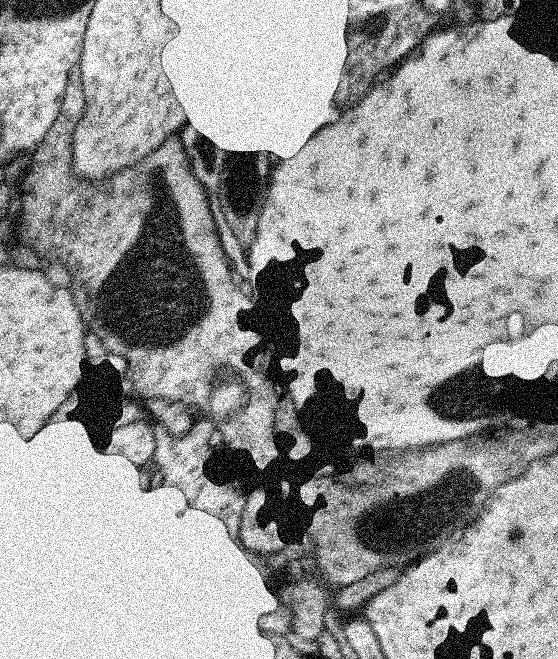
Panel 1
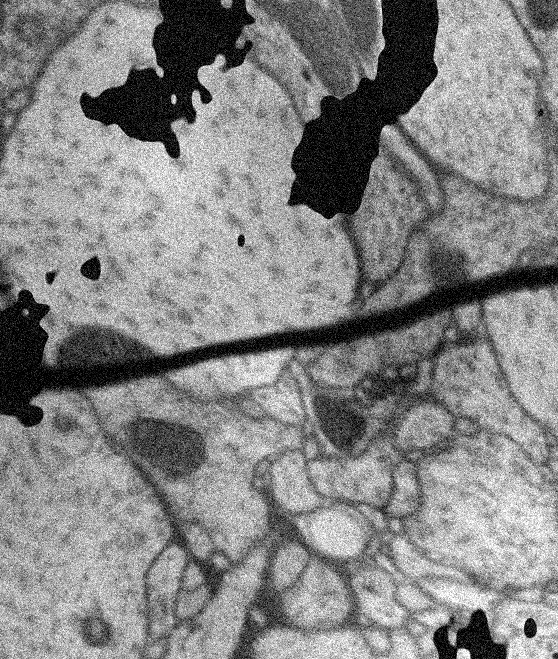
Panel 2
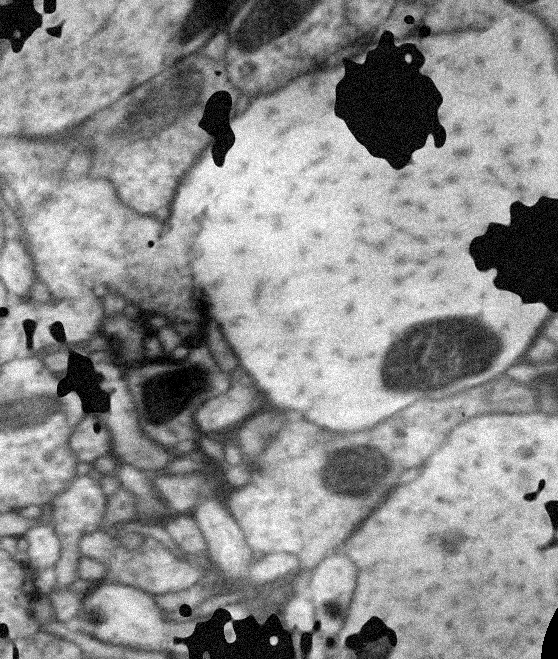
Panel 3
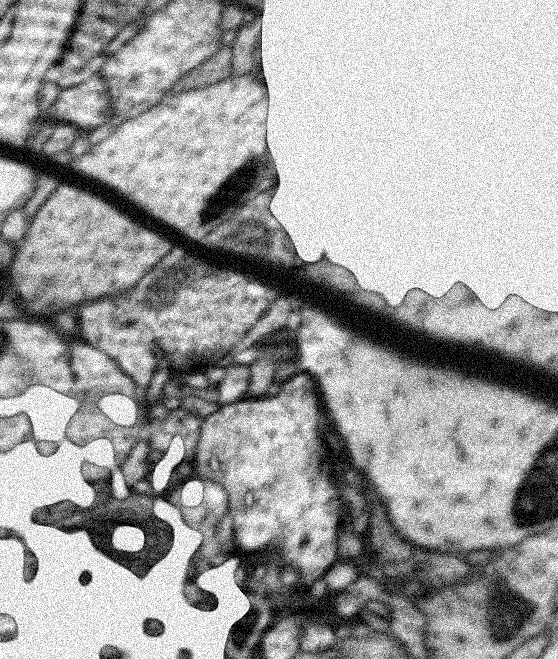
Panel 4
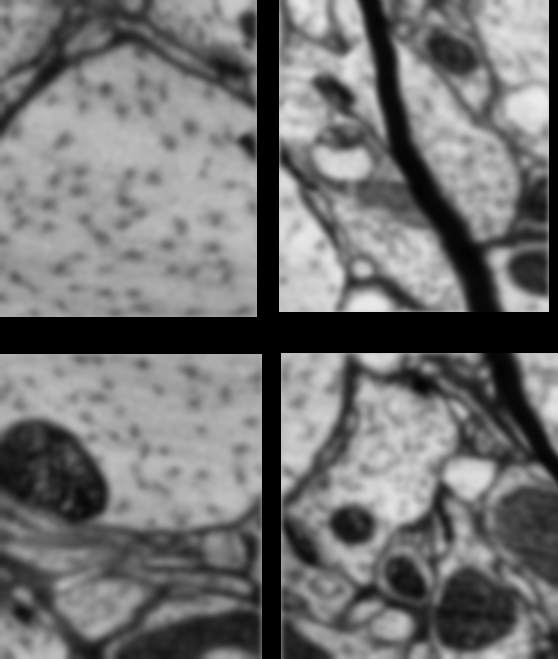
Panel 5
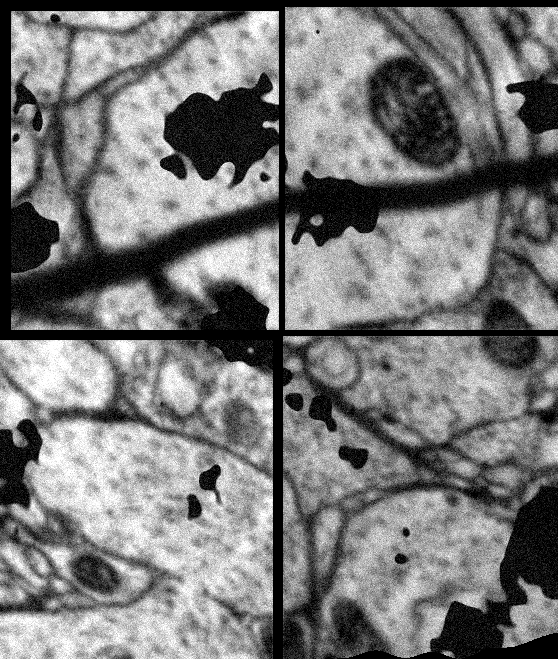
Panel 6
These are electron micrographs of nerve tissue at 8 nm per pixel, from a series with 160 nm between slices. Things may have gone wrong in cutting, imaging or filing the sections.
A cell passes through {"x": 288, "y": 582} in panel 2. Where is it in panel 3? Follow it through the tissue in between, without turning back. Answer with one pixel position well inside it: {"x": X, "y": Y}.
{"x": 186, "y": 536}

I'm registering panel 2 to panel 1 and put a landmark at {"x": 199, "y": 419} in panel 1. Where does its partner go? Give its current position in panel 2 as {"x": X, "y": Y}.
{"x": 373, "y": 393}

